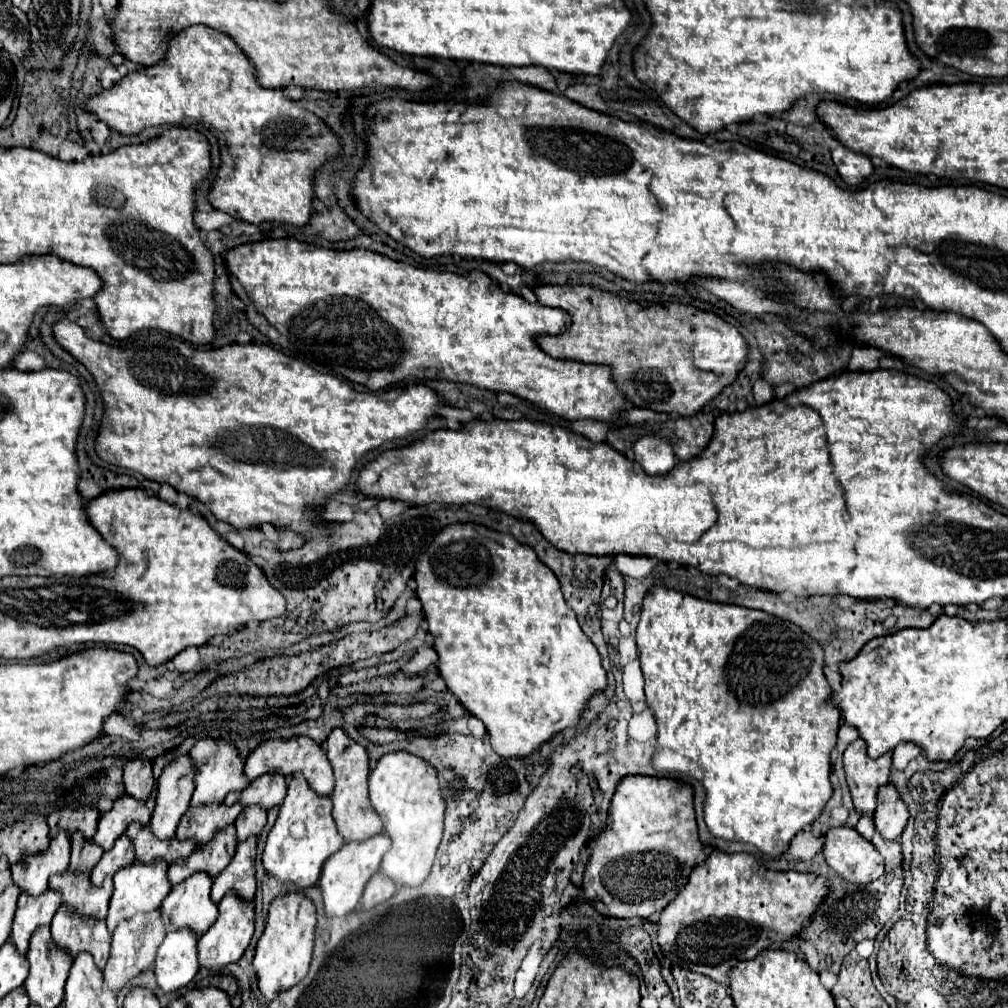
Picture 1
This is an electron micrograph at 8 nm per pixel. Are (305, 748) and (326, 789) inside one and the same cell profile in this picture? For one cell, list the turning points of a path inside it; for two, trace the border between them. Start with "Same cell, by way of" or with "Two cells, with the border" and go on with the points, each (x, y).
Same cell, by way of (317, 754)

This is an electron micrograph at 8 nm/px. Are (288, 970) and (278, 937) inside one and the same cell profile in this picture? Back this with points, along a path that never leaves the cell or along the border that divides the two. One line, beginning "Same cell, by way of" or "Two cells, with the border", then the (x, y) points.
Same cell, by way of (281, 954)

